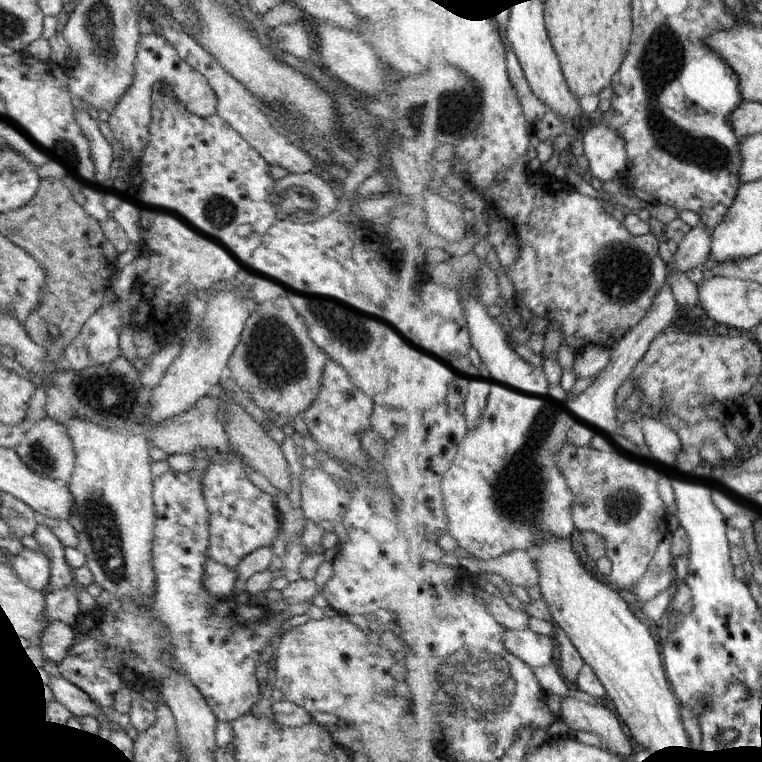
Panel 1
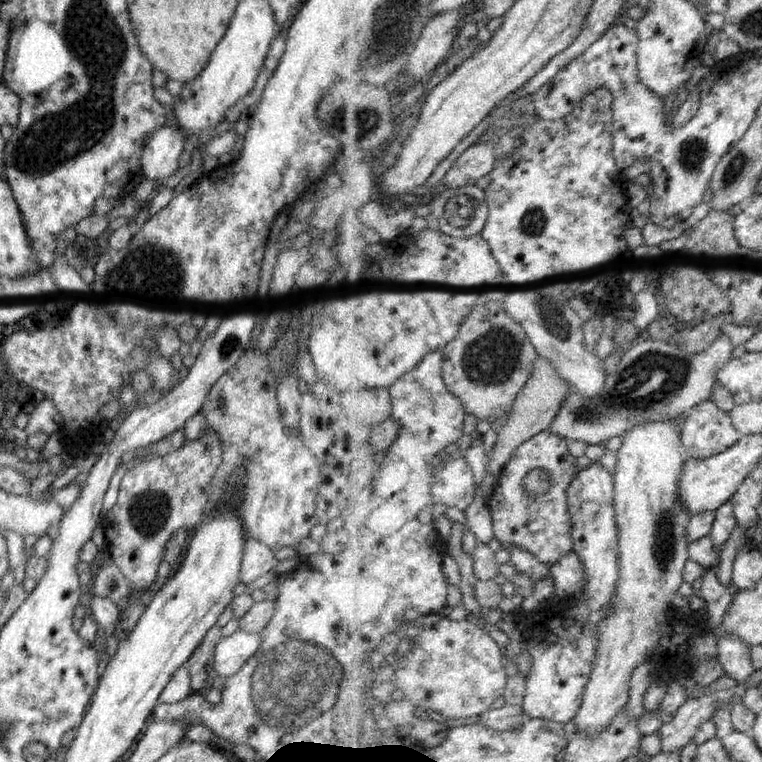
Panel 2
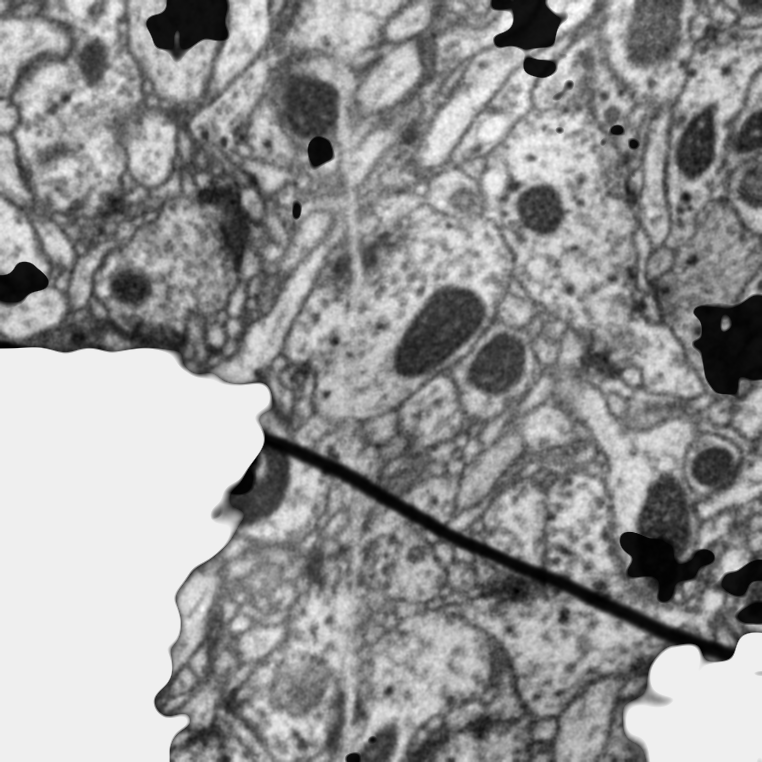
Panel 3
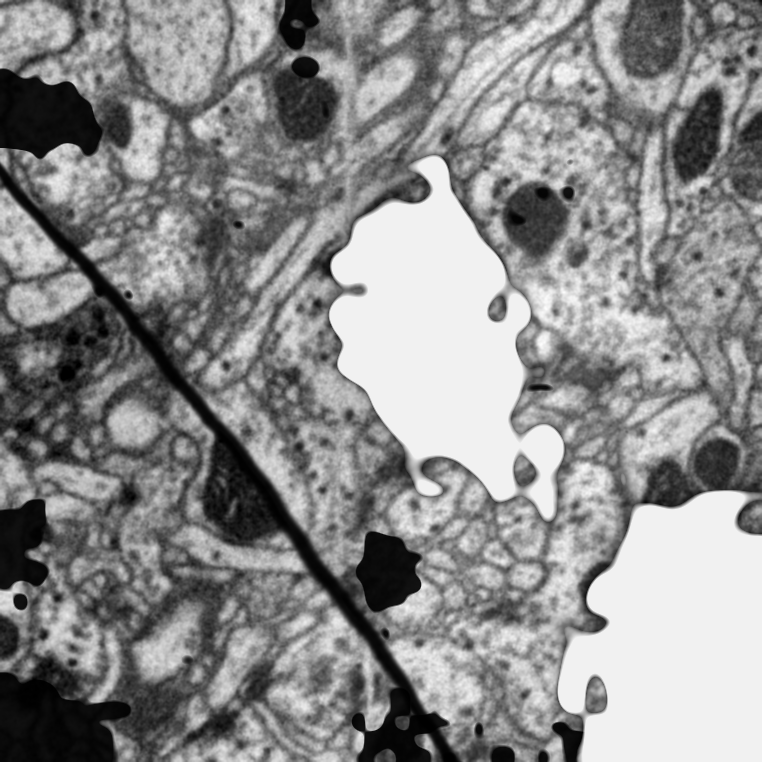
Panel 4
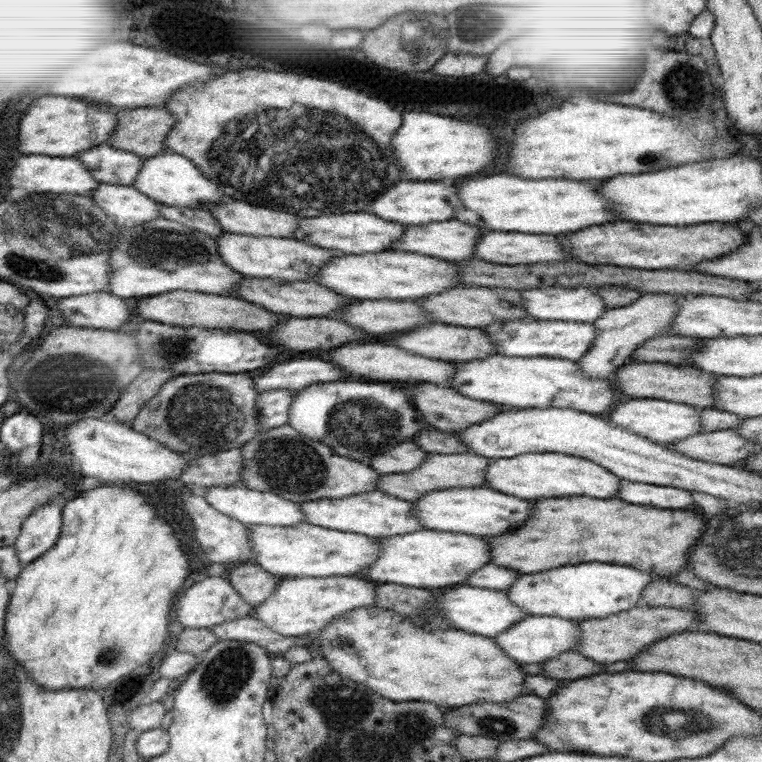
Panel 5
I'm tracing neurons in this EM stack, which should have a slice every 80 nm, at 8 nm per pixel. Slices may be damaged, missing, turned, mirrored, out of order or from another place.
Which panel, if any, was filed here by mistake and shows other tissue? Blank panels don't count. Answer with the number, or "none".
5

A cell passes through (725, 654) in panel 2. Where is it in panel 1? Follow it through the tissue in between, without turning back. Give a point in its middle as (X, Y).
(57, 637)

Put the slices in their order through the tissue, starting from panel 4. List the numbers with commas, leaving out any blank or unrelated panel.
4, 3, 1, 2

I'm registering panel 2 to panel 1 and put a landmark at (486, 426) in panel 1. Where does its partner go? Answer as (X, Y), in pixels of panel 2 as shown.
(274, 404)

